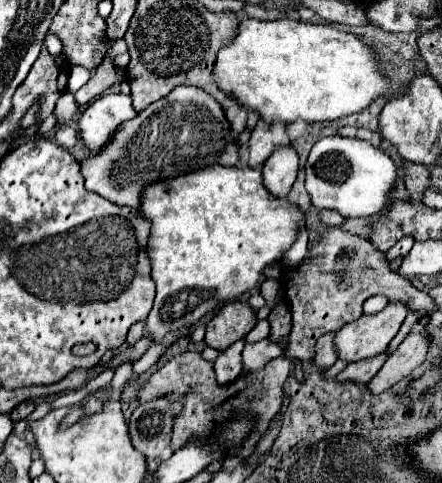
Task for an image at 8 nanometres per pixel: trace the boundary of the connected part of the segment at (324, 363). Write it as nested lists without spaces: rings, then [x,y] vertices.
[[[330,334],[330,336],[322,336],[320,340],[318,340],[318,344],[316,344],[316,356],[314,356],[314,364],[316,364],[316,368],[318,370],[328,370],[336,360],[338,360],[338,356],[336,356],[336,352],[334,352],[334,338],[332,338],[334,334]]]

